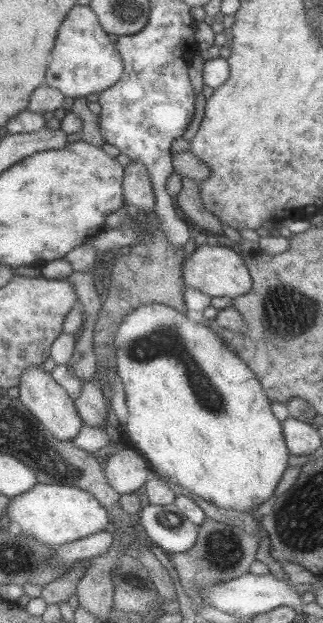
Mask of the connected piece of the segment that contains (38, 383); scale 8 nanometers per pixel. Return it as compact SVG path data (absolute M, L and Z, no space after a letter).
M30 366L22 372L19 382L19 399L44 428L47 428L58 440L73 441L80 428L84 426L82 417L76 411L74 399L52 378L51 372L45 372L40 366Z

